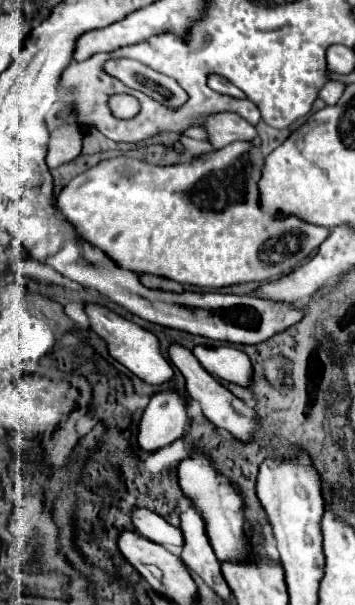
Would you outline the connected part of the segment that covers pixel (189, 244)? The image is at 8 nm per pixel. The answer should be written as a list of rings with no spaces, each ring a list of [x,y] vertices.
[[[233,142],[221,150],[215,150],[203,158],[195,158],[189,164],[177,164],[177,166],[151,166],[141,160],[133,158],[111,158],[103,160],[101,164],[89,168],[87,172],[79,174],[73,178],[57,196],[57,210],[65,214],[65,220],[73,224],[77,236],[81,236],[85,242],[95,244],[101,248],[115,264],[123,264],[125,270],[135,272],[137,276],[141,274],[153,274],[153,276],[163,276],[169,280],[175,280],[179,284],[189,284],[189,286],[199,286],[199,288],[225,288],[225,286],[235,286],[235,284],[245,284],[245,282],[267,282],[271,278],[277,278],[291,268],[295,268],[301,260],[305,260],[327,236],[329,230],[313,224],[305,224],[303,220],[289,216],[285,220],[271,220],[259,206],[259,192],[257,192],[257,182],[261,178],[261,166],[265,158],[261,154],[259,146],[251,146],[249,142]]]

